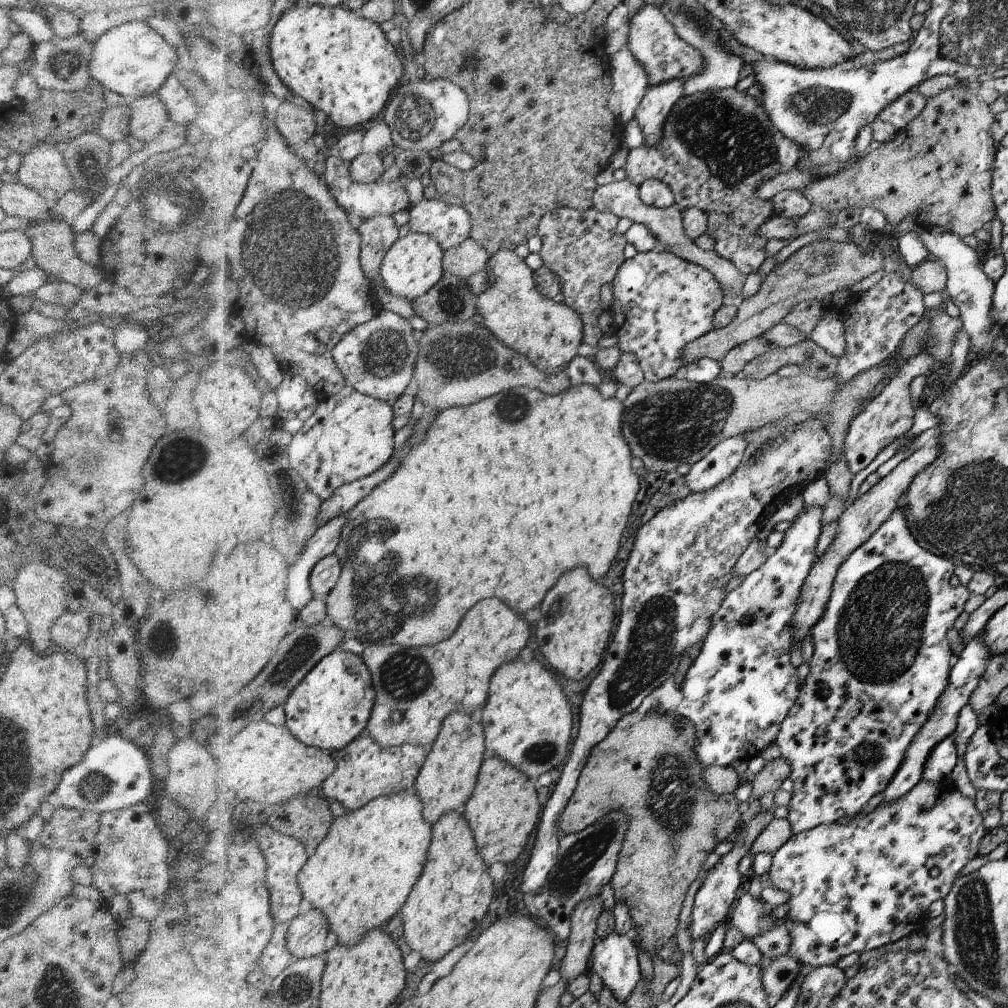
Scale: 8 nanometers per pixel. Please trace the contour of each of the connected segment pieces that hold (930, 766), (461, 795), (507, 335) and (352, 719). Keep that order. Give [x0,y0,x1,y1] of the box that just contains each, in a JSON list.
[[922,732,958,784],[416,712,484,824],[475,250,583,376],[284,650,377,752]]

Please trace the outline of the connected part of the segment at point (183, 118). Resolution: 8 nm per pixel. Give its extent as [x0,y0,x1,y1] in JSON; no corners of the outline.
[156,73,199,125]

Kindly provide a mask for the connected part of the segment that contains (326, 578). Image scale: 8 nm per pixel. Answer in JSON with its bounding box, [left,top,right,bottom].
[311,553,343,598]

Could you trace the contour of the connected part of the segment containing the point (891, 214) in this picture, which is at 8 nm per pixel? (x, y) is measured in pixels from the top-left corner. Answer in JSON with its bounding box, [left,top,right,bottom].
[800,83,997,237]

